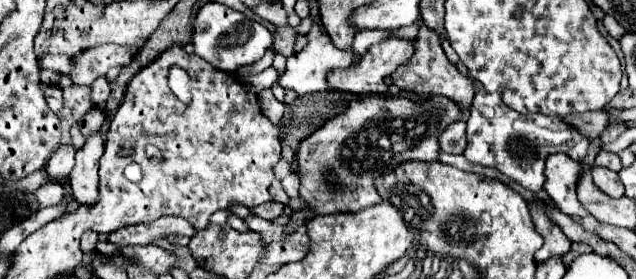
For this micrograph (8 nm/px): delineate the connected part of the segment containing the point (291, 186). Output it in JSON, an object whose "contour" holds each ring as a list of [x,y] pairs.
{"contour":[[[294,171],[288,175],[288,177],[284,177],[282,179],[282,187],[286,189],[286,193],[294,199],[294,197],[298,197],[298,175],[294,175]]]}

